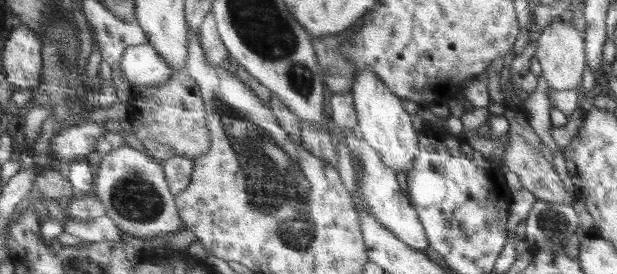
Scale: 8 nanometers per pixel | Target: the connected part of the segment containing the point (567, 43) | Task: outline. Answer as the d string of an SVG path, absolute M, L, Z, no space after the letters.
M556 18L535 37L536 51L534 56L542 68L542 78L556 90L576 90L581 84L581 74L585 68L587 50L583 50L583 32L569 22Z

